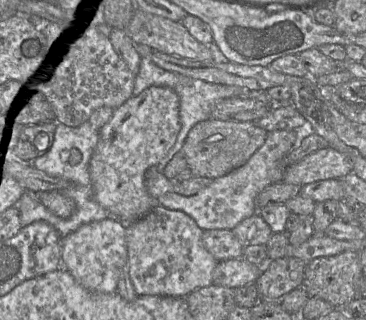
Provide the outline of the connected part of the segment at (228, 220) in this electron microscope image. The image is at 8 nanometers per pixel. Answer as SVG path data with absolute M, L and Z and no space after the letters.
M274 130L267 132L263 145L242 166L228 174L215 178L197 194L184 197L176 193L167 193L160 196L156 202L168 209L182 211L191 217L197 226L206 230L232 230L244 219L257 213L255 199L267 186L282 181L284 157L301 139L300 130Z

